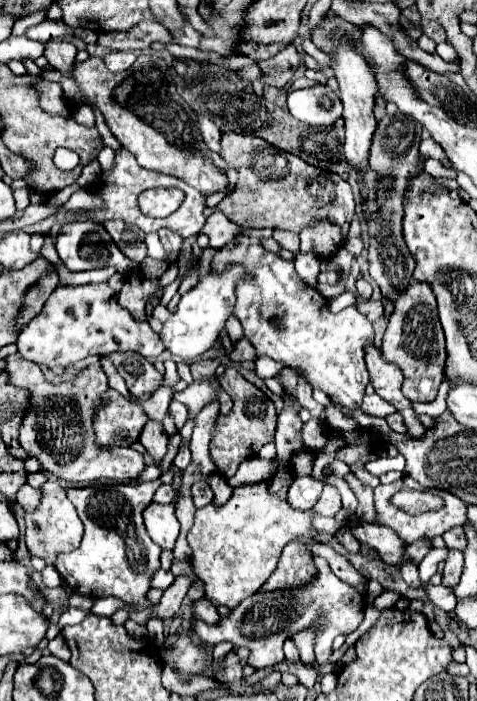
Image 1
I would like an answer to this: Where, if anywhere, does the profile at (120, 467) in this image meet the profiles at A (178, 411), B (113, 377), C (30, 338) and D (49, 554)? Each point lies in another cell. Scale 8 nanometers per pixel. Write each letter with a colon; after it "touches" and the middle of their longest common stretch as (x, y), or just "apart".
A: apart
B: touches (105, 374)
C: touches (27, 359)
D: touches (57, 479)

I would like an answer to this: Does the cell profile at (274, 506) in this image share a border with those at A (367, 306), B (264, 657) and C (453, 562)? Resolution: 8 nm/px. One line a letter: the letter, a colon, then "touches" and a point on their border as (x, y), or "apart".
A: apart
B: touches (244, 598)
C: apart

